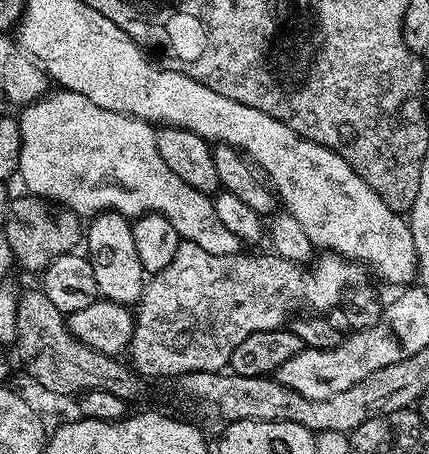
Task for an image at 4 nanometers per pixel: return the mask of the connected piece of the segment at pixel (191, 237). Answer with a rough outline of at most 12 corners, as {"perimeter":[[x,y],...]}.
{"perimeter":[[51,90],[17,116],[16,175],[79,217],[160,213],[237,255],[213,198],[135,115]]}

